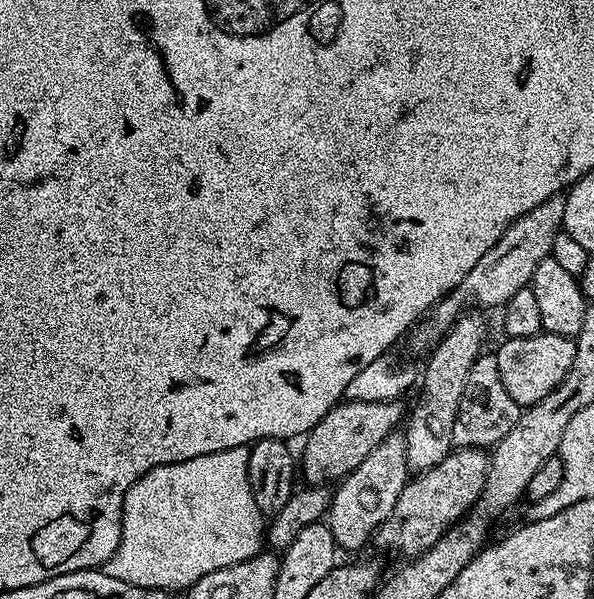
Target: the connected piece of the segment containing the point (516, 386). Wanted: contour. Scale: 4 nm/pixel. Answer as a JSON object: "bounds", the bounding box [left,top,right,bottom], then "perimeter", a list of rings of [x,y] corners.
{"bounds":[494,331,576,409],"perimeter":[[[542,331],[530,338],[508,338],[505,344],[494,352],[498,362],[498,374],[502,374],[502,382],[510,398],[518,402],[521,409],[531,404],[542,402],[546,394],[550,394],[570,374],[570,366],[574,366],[576,342],[571,336],[559,336],[553,332]]]}

